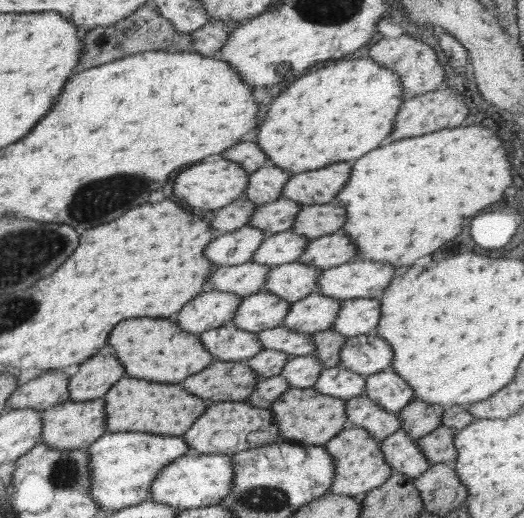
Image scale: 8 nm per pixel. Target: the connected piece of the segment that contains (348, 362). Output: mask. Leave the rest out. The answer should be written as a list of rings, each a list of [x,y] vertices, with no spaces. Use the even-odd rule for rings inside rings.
[[[373,333],[346,338],[338,354],[341,367],[365,377],[385,370],[393,357],[390,344]]]

